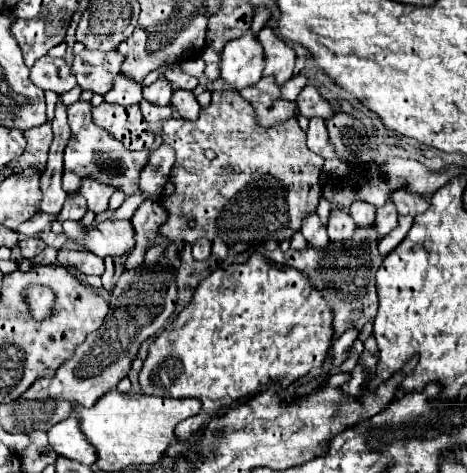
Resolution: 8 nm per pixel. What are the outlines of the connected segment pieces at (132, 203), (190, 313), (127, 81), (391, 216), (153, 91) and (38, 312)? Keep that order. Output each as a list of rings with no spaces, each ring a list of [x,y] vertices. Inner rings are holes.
[[[136,194],[136,196],[129,196],[123,202],[123,204],[115,211],[106,210],[96,216],[93,223],[96,226],[99,222],[106,219],[127,219],[130,220],[133,213],[137,210],[138,206],[144,202],[144,196],[142,194]]]
[[[252,254],[244,264],[216,268],[198,284],[192,302],[172,318],[164,332],[150,344],[148,358],[140,370],[142,392],[168,398],[198,398],[202,402],[198,416],[176,426],[176,436],[180,440],[188,440],[214,412],[256,394],[266,388],[268,382],[278,378],[280,386],[288,388],[312,368],[320,368],[332,346],[332,318],[330,306],[314,288],[312,280],[292,266],[282,268],[262,254]]]
[[[124,74],[118,76],[114,88],[104,96],[106,102],[118,102],[118,104],[138,104],[142,100],[142,82],[136,82]]]
[[[388,200],[384,206],[376,210],[376,230],[380,236],[386,236],[396,228],[396,224],[398,224],[398,212],[396,206]]]
[[[158,78],[150,86],[144,86],[144,98],[156,106],[168,106],[172,92],[174,92],[174,84],[164,78]]]
[[[30,288],[30,292],[26,294],[26,300],[28,300],[30,312],[36,320],[42,320],[42,316],[50,314],[50,308],[54,302],[50,288]]]

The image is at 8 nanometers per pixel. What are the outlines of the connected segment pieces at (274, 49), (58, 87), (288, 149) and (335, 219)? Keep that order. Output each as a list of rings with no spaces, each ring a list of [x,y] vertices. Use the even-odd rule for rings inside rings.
[[[268,24],[260,30],[258,40],[262,42],[266,50],[264,76],[276,76],[278,84],[284,84],[288,78],[292,78],[296,52],[282,38],[278,38],[276,32]]]
[[[42,56],[30,70],[32,82],[42,90],[52,90],[56,94],[70,92],[76,86],[76,76],[64,58]]]
[[[212,92],[212,104],[200,110],[196,122],[182,118],[166,120],[162,142],[176,150],[176,164],[160,196],[160,204],[170,214],[168,222],[160,228],[160,234],[170,240],[192,244],[200,238],[214,240],[220,236],[232,252],[246,252],[248,248],[258,248],[264,242],[282,242],[284,238],[292,238],[292,234],[300,230],[306,214],[314,212],[318,206],[324,160],[308,150],[306,132],[296,120],[288,120],[278,128],[260,126],[250,102],[244,100],[240,92]],[[190,220],[196,222],[194,228],[188,228]]]
[[[338,208],[330,210],[330,218],[328,218],[328,236],[332,240],[344,240],[350,238],[356,230],[356,224],[352,220],[352,216],[348,212],[342,212]]]

